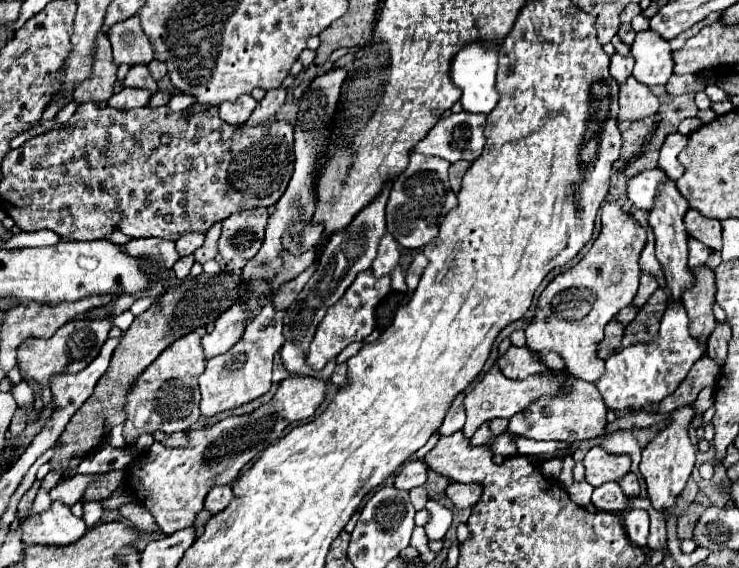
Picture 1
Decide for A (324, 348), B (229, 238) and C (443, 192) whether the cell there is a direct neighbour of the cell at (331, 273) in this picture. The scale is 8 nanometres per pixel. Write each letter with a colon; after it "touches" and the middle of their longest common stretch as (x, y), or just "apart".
A: touches (324, 317)
B: apart
C: touches (385, 207)

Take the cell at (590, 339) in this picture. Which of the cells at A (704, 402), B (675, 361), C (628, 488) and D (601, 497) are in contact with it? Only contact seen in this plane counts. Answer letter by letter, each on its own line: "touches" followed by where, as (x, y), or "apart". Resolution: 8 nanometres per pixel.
A: apart
B: touches (603, 373)
C: apart
D: apart

